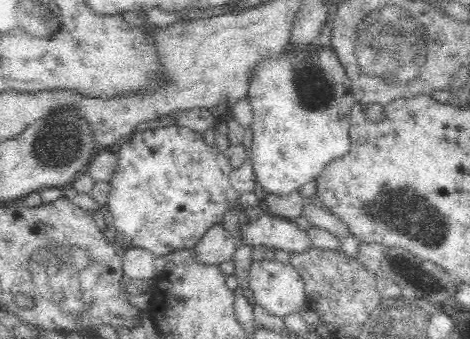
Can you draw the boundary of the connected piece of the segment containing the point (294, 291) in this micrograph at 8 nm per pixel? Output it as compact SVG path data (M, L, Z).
M262 259L252 262L248 272L255 302L270 315L288 317L305 304L303 278L291 263Z

